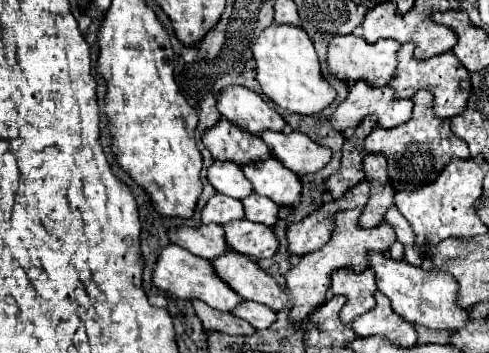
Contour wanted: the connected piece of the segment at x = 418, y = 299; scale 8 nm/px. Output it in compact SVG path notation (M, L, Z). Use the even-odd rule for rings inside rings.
M382 253L370 255L370 267L376 273L378 291L382 291L390 299L392 309L406 321L446 331L462 329L470 321L470 311L458 305L458 283L454 281L454 277L450 277L450 273L424 271L422 267L414 267L406 261L394 261Z

